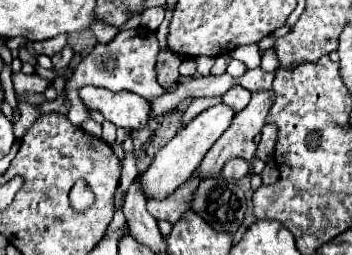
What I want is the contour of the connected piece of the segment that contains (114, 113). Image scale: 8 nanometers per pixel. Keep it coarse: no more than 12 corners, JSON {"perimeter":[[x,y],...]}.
{"perimeter":[[85,86],[80,98],[118,128],[136,130],[150,116],[134,92]]}

